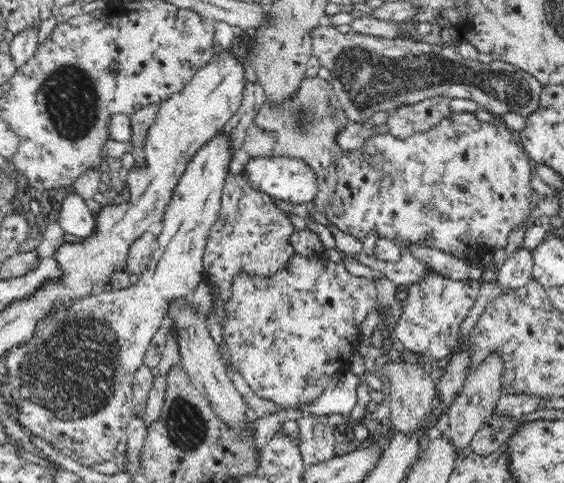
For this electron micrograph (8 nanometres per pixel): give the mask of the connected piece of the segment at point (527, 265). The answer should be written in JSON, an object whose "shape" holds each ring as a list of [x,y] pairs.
{"shape":[[[521,248],[503,263],[497,276],[497,282],[504,288],[522,288],[532,280],[532,270],[532,253]]]}

